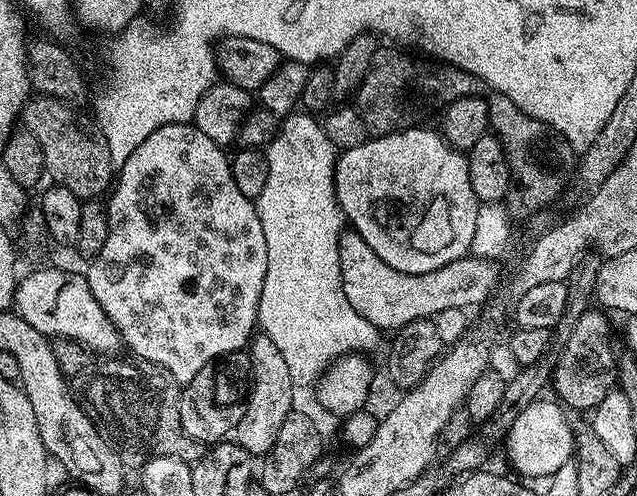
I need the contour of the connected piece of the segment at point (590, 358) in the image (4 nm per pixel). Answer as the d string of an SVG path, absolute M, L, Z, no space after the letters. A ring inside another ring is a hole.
M587 310L577 321L573 335L567 347L559 354L554 368L553 390L559 394L558 402L572 412L590 412L617 383L617 350L611 344L611 323L602 315L604 312L599 311Z

